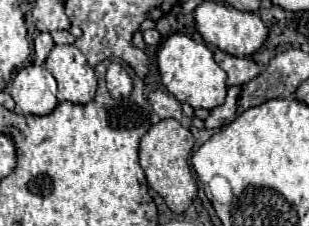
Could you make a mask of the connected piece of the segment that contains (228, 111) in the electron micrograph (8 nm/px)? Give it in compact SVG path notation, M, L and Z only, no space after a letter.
M233 86L227 92L227 98L221 106L215 106L209 116L205 118L205 128L221 128L225 124L231 124L235 120L235 108L237 108L237 98L239 98L241 88Z

